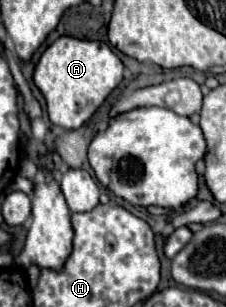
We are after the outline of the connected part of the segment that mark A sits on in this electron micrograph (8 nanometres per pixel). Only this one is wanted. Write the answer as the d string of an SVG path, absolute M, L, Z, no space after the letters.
M59 37L43 51L33 81L47 101L51 123L63 129L79 129L123 81L123 63L105 43Z

